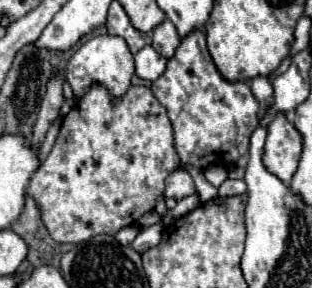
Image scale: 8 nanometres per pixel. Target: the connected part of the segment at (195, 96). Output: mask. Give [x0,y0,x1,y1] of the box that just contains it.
[151,29,259,169]

